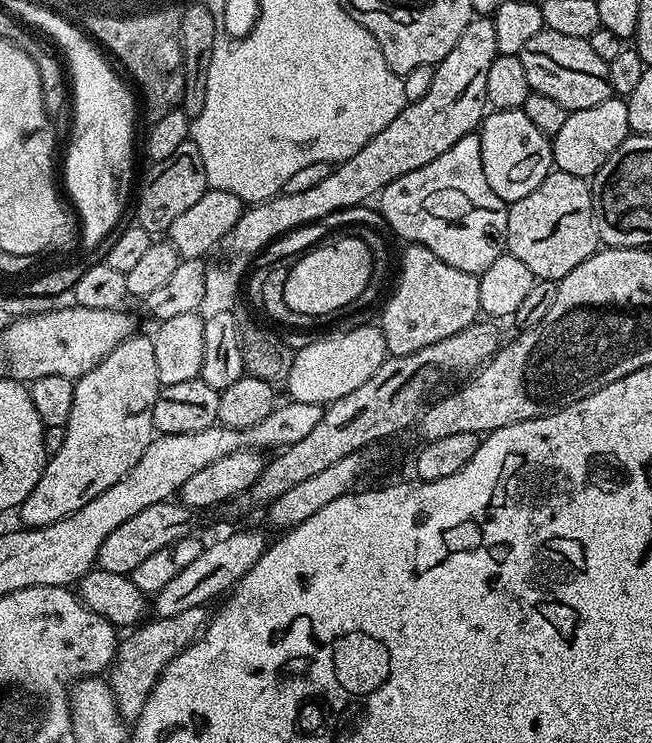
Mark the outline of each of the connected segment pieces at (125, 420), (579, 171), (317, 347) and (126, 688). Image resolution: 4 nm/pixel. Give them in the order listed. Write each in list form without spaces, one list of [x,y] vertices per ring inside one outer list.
[[[140,335],[123,340],[94,370],[76,380],[74,406],[64,425],[66,439],[58,454],[48,457],[38,486],[30,490],[18,509],[24,528],[50,526],[74,514],[74,510],[82,510],[86,502],[98,498],[102,490],[110,490],[146,454],[146,446],[154,438],[152,411],[162,385],[152,336]]]
[[[613,98],[606,102],[598,102],[598,106],[594,106],[593,108],[569,112],[560,133],[551,137],[553,165],[562,172],[569,172],[575,176],[582,176],[585,178],[591,177],[600,169],[601,164],[606,162],[606,158],[610,154],[614,154],[614,150],[618,146],[622,146],[625,135],[626,104],[623,99]]]
[[[375,323],[364,324],[361,328],[352,328],[349,332],[336,332],[333,336],[326,337],[325,340],[312,340],[305,348],[295,349],[290,374],[286,381],[286,389],[288,388],[289,392],[287,395],[298,402],[314,402],[321,406],[330,405],[338,398],[350,394],[350,390],[358,390],[358,386],[362,386],[362,382],[366,382],[366,378],[370,378],[370,374],[374,374],[374,370],[382,366],[387,356],[388,347],[384,341],[384,335]]]
[[[207,607],[191,608],[190,610],[182,610],[182,614],[149,619],[131,629],[125,635],[128,636],[125,640],[123,637],[119,641],[114,667],[110,672],[110,685],[113,695],[116,696],[116,709],[121,716],[135,718],[140,715],[142,706],[146,706],[146,698],[152,692],[160,675],[164,673],[164,667],[183,648],[188,647],[193,640],[201,635],[202,629],[210,619],[208,611]]]

